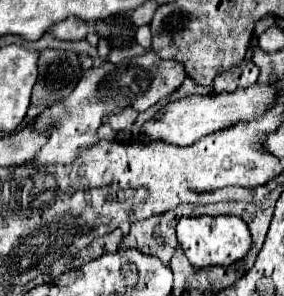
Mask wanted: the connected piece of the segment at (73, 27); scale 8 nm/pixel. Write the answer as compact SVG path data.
M68 17L66 21L60 21L58 25L54 25L54 29L50 31L54 33L54 37L62 41L76 41L86 37L86 23L84 23L84 35L82 35L82 19L78 17Z

